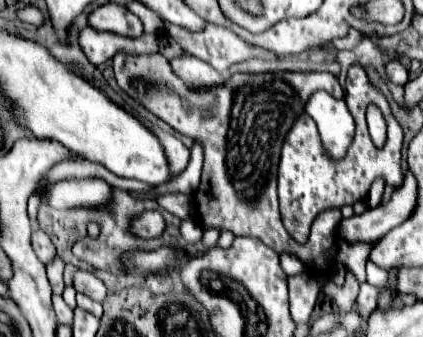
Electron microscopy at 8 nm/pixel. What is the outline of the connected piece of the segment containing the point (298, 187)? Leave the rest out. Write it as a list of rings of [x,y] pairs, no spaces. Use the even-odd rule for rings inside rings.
[[[355,64],[349,68],[347,84],[345,84],[345,102],[355,118],[355,135],[351,146],[347,151],[347,158],[335,162],[323,150],[322,142],[316,123],[308,115],[303,114],[289,130],[283,152],[281,152],[281,164],[279,164],[279,206],[281,206],[281,218],[287,228],[287,232],[299,242],[307,242],[311,222],[315,216],[327,208],[341,208],[343,204],[353,204],[355,200],[363,200],[369,194],[371,184],[377,178],[383,178],[385,184],[399,188],[403,184],[403,168],[401,168],[401,142],[403,142],[403,130],[393,118],[389,104],[385,96],[371,86],[367,80],[365,70]],[[369,104],[375,104],[387,122],[387,142],[383,148],[377,148],[369,136],[365,110]]]

